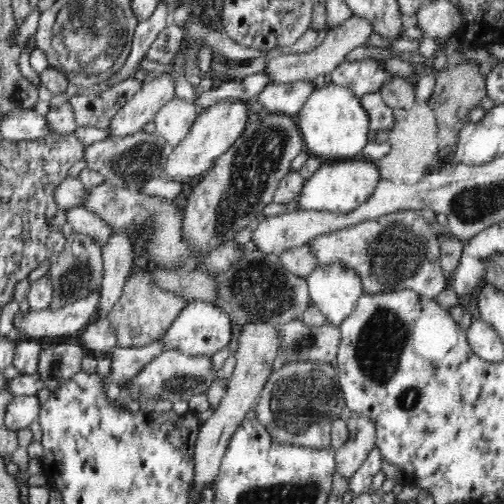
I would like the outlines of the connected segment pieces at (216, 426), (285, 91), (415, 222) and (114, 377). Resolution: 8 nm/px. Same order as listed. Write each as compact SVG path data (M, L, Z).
M248 321L241 326L241 333L234 346L236 365L232 377L228 378L227 388L221 403L202 424L198 442L194 448L194 476L191 488L202 494L212 489L220 472L222 456L225 455L229 440L243 421L246 413L256 404L260 392L272 372L272 362L279 354L278 327L269 321Z
M308 80L288 84L270 83L258 93L258 102L270 111L298 115L314 89L314 82Z
M402 210L387 213L372 221L363 221L353 226L318 236L308 243L316 257L316 266L343 264L354 270L363 283L363 291L372 294L378 291L410 289L422 298L434 299L445 289L445 278L441 264L441 247L437 232L417 210Z
M160 341L142 347L119 348L116 346L110 351L112 370L106 378L117 384L124 383L126 380L134 378L136 374L140 374L140 370L146 364L150 364L152 360L160 357L164 352L164 346Z

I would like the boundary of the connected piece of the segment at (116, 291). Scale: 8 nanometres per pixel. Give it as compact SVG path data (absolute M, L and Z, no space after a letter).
M114 232L113 236L102 246L104 259L104 277L100 291L98 317L106 320L107 314L119 299L121 292L130 278L131 267L135 258L132 239L124 233Z

